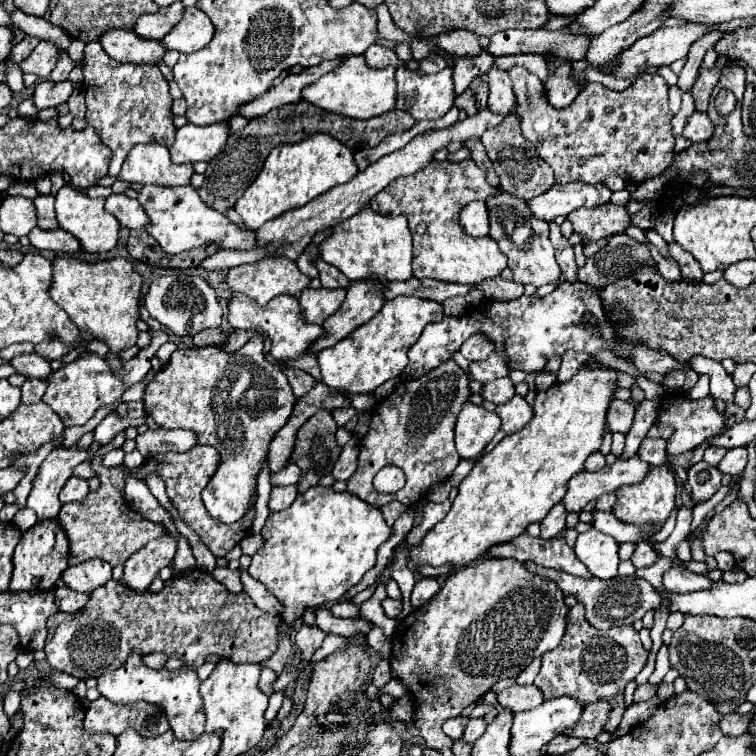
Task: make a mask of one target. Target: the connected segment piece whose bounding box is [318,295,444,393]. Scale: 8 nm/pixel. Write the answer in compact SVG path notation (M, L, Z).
M396 297L386 301L384 307L362 327L352 331L346 339L318 355L322 381L331 389L346 393L372 393L388 379L396 379L406 363L408 349L418 341L418 335L428 323L444 317L442 305L418 297Z

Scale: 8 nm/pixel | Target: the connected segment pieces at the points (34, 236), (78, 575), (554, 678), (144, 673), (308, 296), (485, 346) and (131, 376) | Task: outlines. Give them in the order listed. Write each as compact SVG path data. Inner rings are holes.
M34 227L30 233L30 245L36 249L44 249L44 251L58 251L58 253L78 253L80 243L78 239L74 239L74 235L68 235L62 229L54 229L54 231L46 231L40 227Z
M90 559L86 563L68 567L62 573L62 579L70 589L90 593L112 579L112 567L108 563L102 563L102 559Z
M576 603L566 615L566 633L562 643L542 657L542 667L534 679L534 685L542 691L544 699L568 695L578 699L582 705L596 701L612 703L610 717L604 723L604 731L612 733L620 725L620 719L626 711L624 687L642 671L646 657L648 651L642 647L642 641L632 627L612 627L598 631L588 625L584 619L584 607Z
M134 651L126 663L114 671L98 677L98 691L102 697L114 701L114 703L134 703L134 701L148 701L148 703L158 703L164 707L170 727L178 739L192 741L204 733L204 723L206 715L202 709L202 697L198 693L200 679L194 669L180 669L180 671L152 671L144 665L142 653Z
M306 289L302 291L298 303L302 309L302 317L306 319L306 323L316 323L320 325L326 317L330 317L334 311L338 311L338 307L342 305L346 297L344 289Z
M474 335L472 339L466 339L460 347L460 353L468 359L468 361L482 361L486 359L490 353L494 351L494 343L490 343L486 337L482 335Z
M148 329L152 341L146 349L140 349L138 355L130 361L124 361L122 371L112 371L112 367L106 363L106 359L98 357L96 353L82 353L74 363L68 363L66 367L62 367L60 371L52 373L52 379L48 383L46 395L42 397L42 401L46 405L50 405L54 409L54 413L58 413L58 417L62 419L62 423L66 427L72 425L84 425L88 419L94 417L96 409L100 409L102 405L114 405L116 401L120 401L122 393L144 379L144 375L150 371L150 359L156 355L158 347L164 345L168 341L168 335L164 331L154 331Z

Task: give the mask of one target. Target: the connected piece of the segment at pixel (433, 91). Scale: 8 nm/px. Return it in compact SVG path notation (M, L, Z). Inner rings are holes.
M406 67L396 69L398 103L396 109L410 113L416 121L440 119L454 101L452 71L446 67L436 75L418 75Z

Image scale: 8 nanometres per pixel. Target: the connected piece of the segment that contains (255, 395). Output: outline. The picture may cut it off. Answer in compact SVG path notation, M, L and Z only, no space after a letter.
M254 337L234 353L220 351L218 347L192 347L192 349L180 347L172 353L168 365L160 369L154 375L154 379L146 383L142 397L144 411L148 417L156 421L156 425L190 429L196 433L198 445L212 445L218 451L220 455L218 471L204 489L202 501L210 517L220 519L222 523L228 525L234 523L236 519L242 519L242 515L246 515L246 511L254 507L252 497L256 495L256 479L258 473L262 471L262 463L268 457L270 439L282 425L286 425L296 403L296 397L286 381L286 375L278 365L270 363L264 357L262 345L264 345L262 339Z

